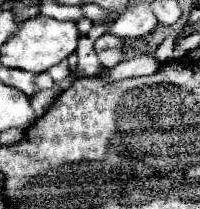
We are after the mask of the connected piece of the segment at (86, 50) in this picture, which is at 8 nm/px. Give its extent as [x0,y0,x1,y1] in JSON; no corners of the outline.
[76,23,108,75]

